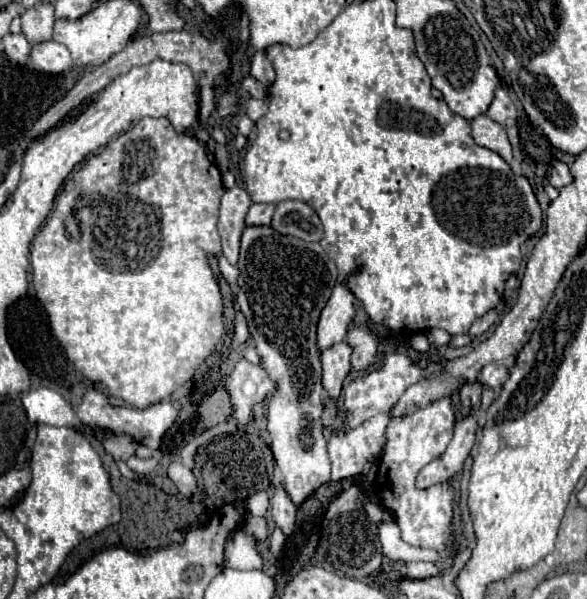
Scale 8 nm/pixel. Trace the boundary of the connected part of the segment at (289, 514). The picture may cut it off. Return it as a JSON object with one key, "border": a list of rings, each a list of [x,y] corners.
{"border":[[[277,484],[277,486],[273,488],[271,514],[273,514],[275,524],[283,530],[283,534],[285,534],[285,536],[291,536],[291,532],[295,530],[297,508],[295,508],[295,504],[291,504],[291,498],[287,496],[287,492],[283,490],[281,484]]]}

